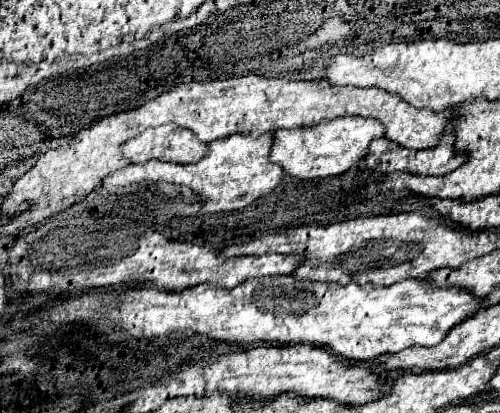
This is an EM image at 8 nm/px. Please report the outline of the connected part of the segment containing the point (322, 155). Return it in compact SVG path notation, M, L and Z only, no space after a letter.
M338 117L334 121L324 121L308 129L290 129L276 131L274 145L270 151L270 159L284 167L284 173L298 179L314 179L314 177L330 177L342 175L350 167L354 167L360 159L366 157L368 145L372 139L384 137L386 129L378 119L366 117Z

